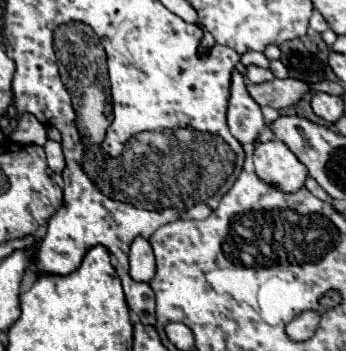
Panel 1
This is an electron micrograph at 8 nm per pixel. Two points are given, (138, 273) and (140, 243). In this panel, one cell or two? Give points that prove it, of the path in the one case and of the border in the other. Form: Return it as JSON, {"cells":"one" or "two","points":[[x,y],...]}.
{"cells":"one","points":[[136,258]]}

